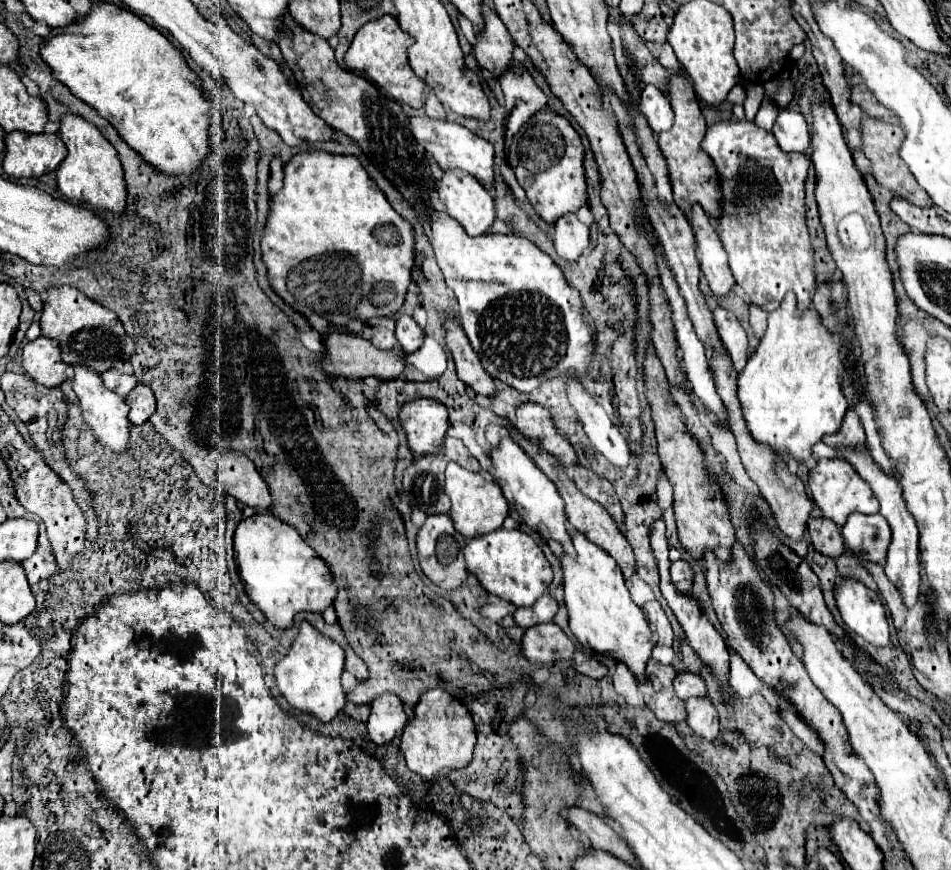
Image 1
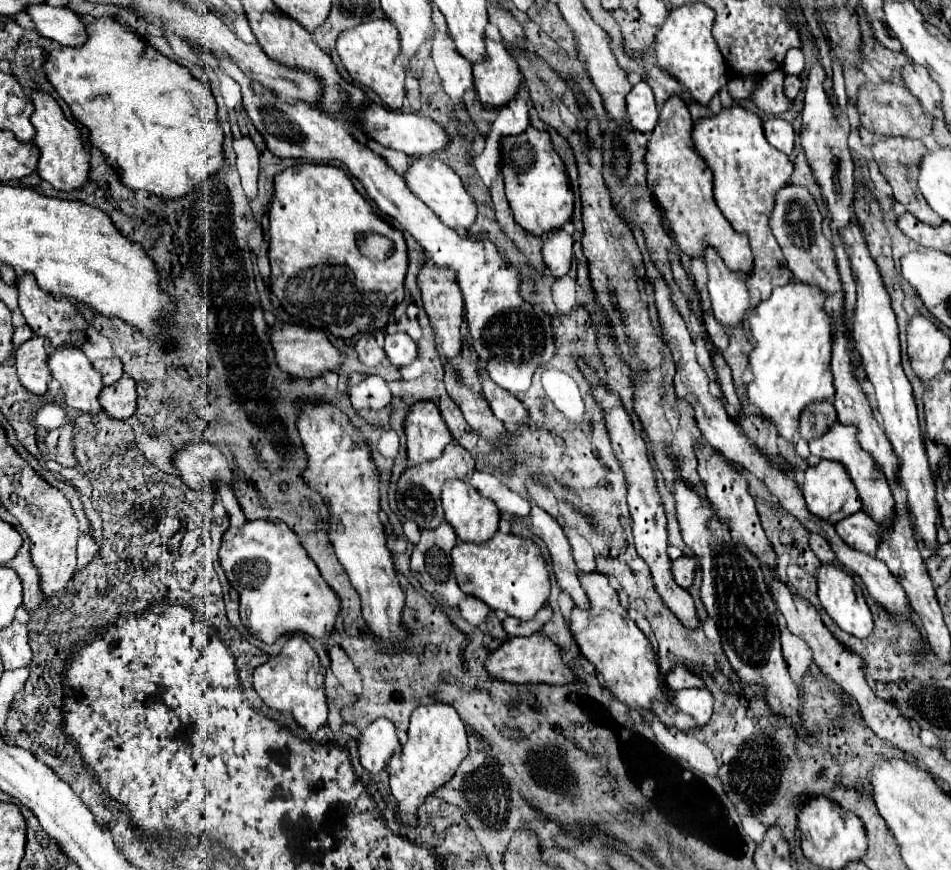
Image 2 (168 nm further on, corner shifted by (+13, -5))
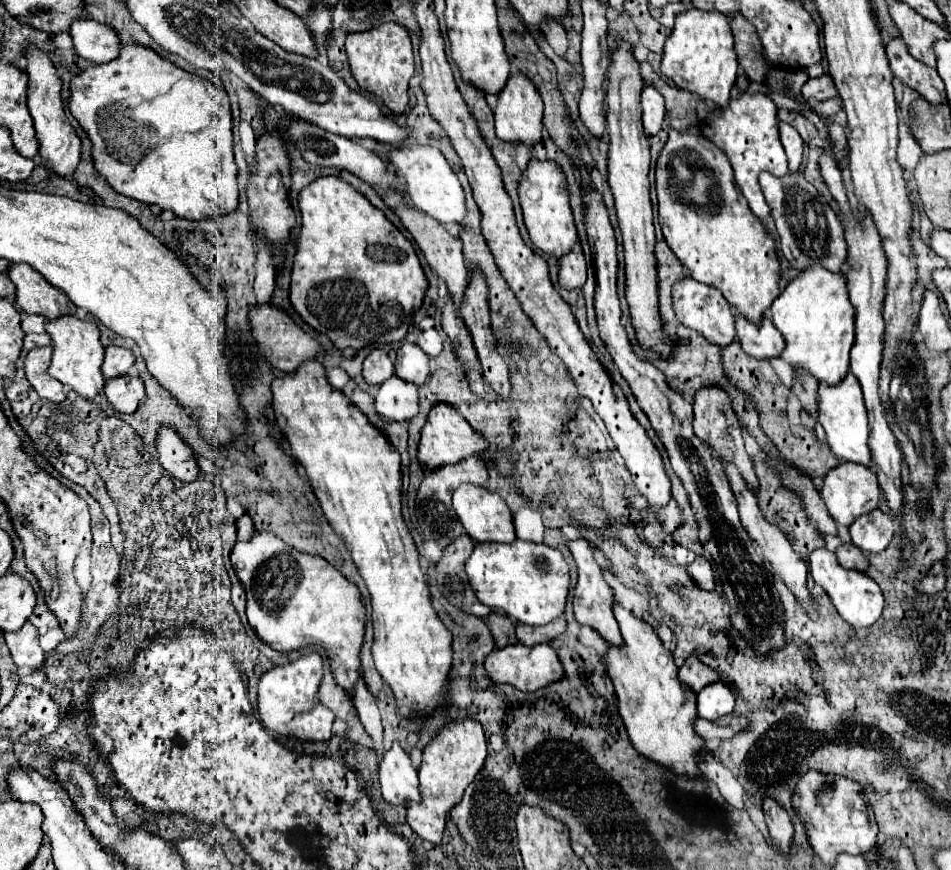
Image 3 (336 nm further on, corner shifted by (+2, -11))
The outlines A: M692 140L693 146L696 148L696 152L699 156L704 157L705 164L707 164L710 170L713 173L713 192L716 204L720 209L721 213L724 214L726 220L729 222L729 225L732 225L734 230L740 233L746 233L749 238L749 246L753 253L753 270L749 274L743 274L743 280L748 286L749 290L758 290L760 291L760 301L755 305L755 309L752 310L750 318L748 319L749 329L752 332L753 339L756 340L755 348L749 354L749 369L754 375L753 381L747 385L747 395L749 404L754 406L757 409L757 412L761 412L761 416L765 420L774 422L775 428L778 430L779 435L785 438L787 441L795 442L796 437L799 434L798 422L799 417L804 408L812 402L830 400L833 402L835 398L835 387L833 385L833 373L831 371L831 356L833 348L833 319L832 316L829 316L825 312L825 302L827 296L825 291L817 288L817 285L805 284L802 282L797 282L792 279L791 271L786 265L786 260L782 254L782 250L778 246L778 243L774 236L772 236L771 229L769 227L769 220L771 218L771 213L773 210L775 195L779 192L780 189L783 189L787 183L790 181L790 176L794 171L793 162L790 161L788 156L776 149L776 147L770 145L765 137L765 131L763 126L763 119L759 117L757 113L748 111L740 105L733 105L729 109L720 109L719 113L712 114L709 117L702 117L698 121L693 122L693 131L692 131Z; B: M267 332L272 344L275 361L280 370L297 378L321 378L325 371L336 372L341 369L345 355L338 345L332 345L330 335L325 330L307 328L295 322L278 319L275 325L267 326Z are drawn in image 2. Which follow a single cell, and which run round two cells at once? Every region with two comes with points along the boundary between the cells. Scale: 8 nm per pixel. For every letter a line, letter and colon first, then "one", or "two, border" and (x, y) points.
A: two, border (792, 280), (775, 287), (766, 299), (760, 301)
B: one

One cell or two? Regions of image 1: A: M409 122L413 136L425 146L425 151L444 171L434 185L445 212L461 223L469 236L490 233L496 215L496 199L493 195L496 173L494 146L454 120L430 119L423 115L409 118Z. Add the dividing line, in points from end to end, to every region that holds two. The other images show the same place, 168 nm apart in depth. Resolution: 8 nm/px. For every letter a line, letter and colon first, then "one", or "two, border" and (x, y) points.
A: two, border (444, 171), (446, 169), (465, 171), (473, 175), (492, 192)

